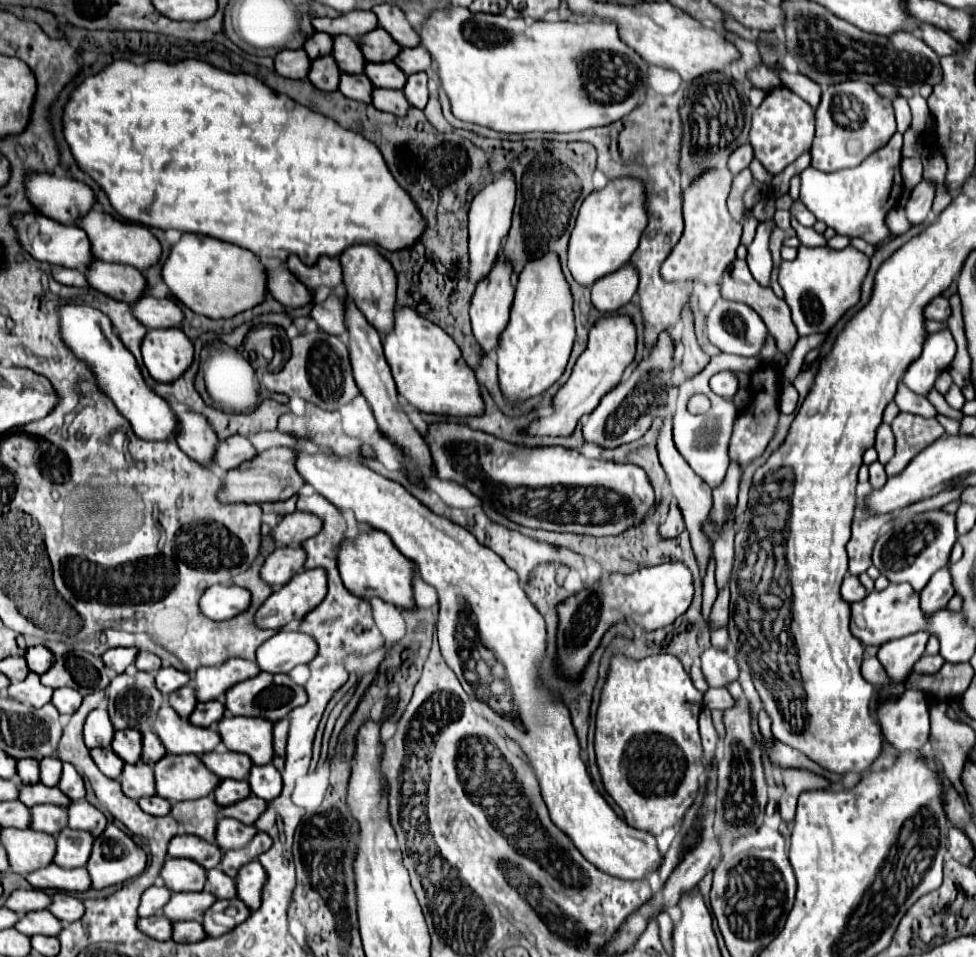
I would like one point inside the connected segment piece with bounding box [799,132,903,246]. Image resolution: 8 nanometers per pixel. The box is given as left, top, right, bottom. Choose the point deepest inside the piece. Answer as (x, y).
(854, 202)

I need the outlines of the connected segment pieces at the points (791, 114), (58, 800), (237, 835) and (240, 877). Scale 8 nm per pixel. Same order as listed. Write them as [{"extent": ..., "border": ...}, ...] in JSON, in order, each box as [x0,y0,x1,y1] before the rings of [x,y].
[{"extent":[749,86,815,176],"border":[[[785,86],[769,90],[761,106],[753,112],[749,144],[753,146],[755,158],[763,164],[763,168],[771,176],[781,174],[801,154],[809,152],[813,138],[815,138],[815,108],[795,92],[787,90]]]},{"extent":[19,782,71,808],"border":[[[37,782],[37,784],[21,784],[19,802],[23,802],[25,806],[31,808],[35,804],[67,806],[71,800],[67,800],[59,788],[49,788],[49,786],[43,786],[41,782]]]},{"extent":[217,818,255,850],"border":[[[221,818],[217,824],[217,846],[221,850],[231,850],[231,848],[243,848],[251,838],[255,836],[255,826],[241,824],[239,820],[233,818]]]},{"extent":[237,860,265,910],"border":[[[251,860],[245,864],[239,874],[237,874],[237,898],[249,908],[257,910],[259,908],[259,890],[263,888],[265,882],[265,870],[257,860]]]}]

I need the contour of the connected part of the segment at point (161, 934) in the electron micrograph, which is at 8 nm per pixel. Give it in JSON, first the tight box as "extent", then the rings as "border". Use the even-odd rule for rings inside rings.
{"extent":[137,914,171,940],"border":[[[155,914],[149,918],[139,918],[137,928],[153,940],[169,940],[171,938],[171,922],[167,918],[163,918],[161,914]]]}

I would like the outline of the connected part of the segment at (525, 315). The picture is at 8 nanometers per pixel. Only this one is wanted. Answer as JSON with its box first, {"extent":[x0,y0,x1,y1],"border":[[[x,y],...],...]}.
{"extent":[499,252,573,406],"border":[[[549,252],[523,268],[511,306],[511,318],[503,332],[503,342],[499,342],[499,388],[505,402],[517,406],[533,396],[545,394],[545,390],[565,372],[573,340],[573,298],[559,260]]]}

